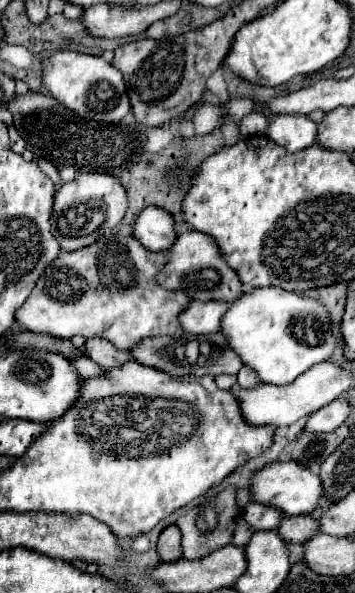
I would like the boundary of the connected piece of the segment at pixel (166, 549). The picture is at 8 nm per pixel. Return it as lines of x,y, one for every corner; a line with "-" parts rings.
168,525
158,537
158,555
164,563
174,563
182,559
180,547
180,529
176,525

